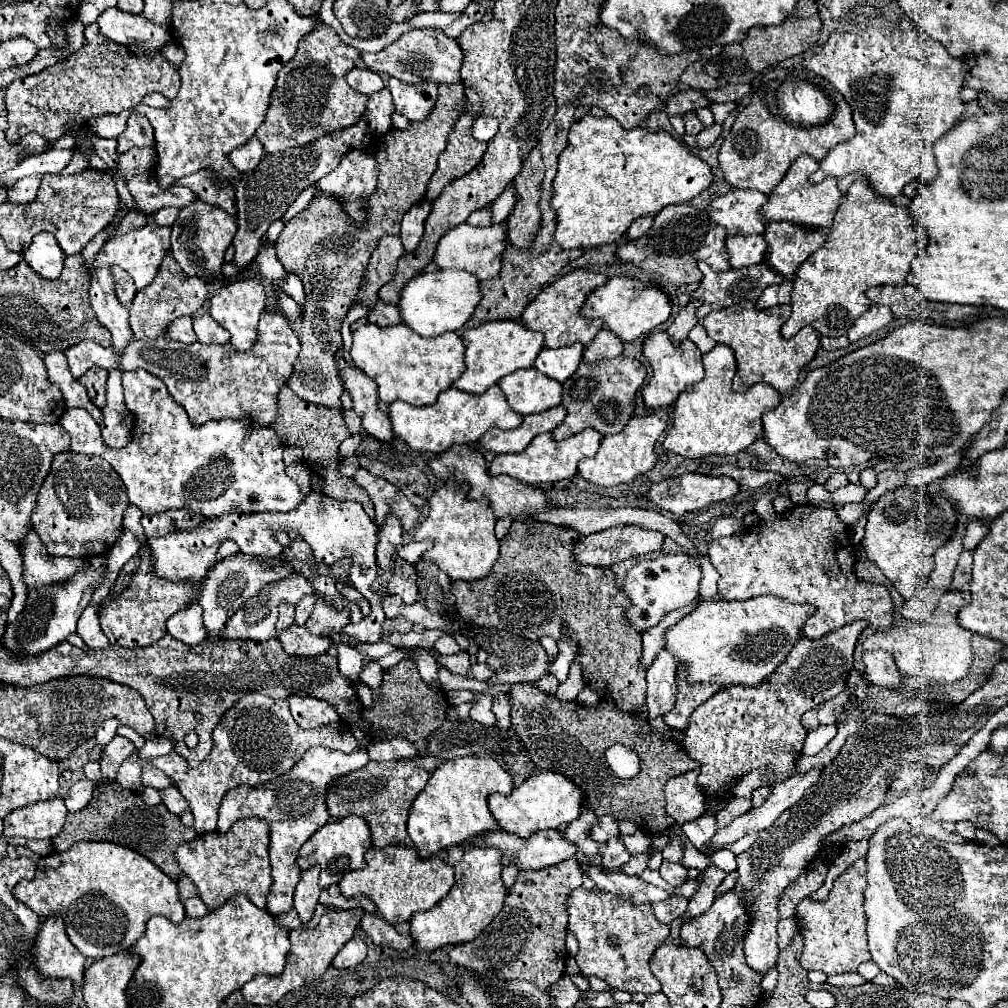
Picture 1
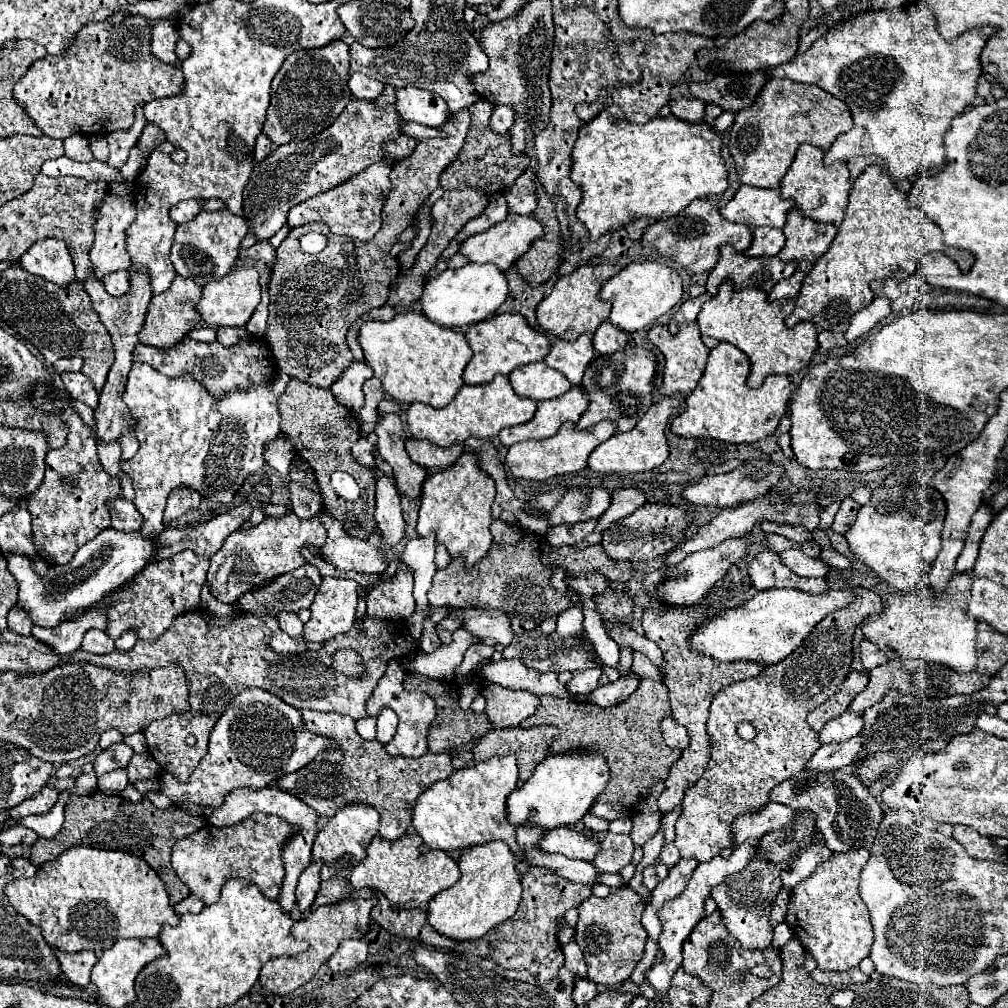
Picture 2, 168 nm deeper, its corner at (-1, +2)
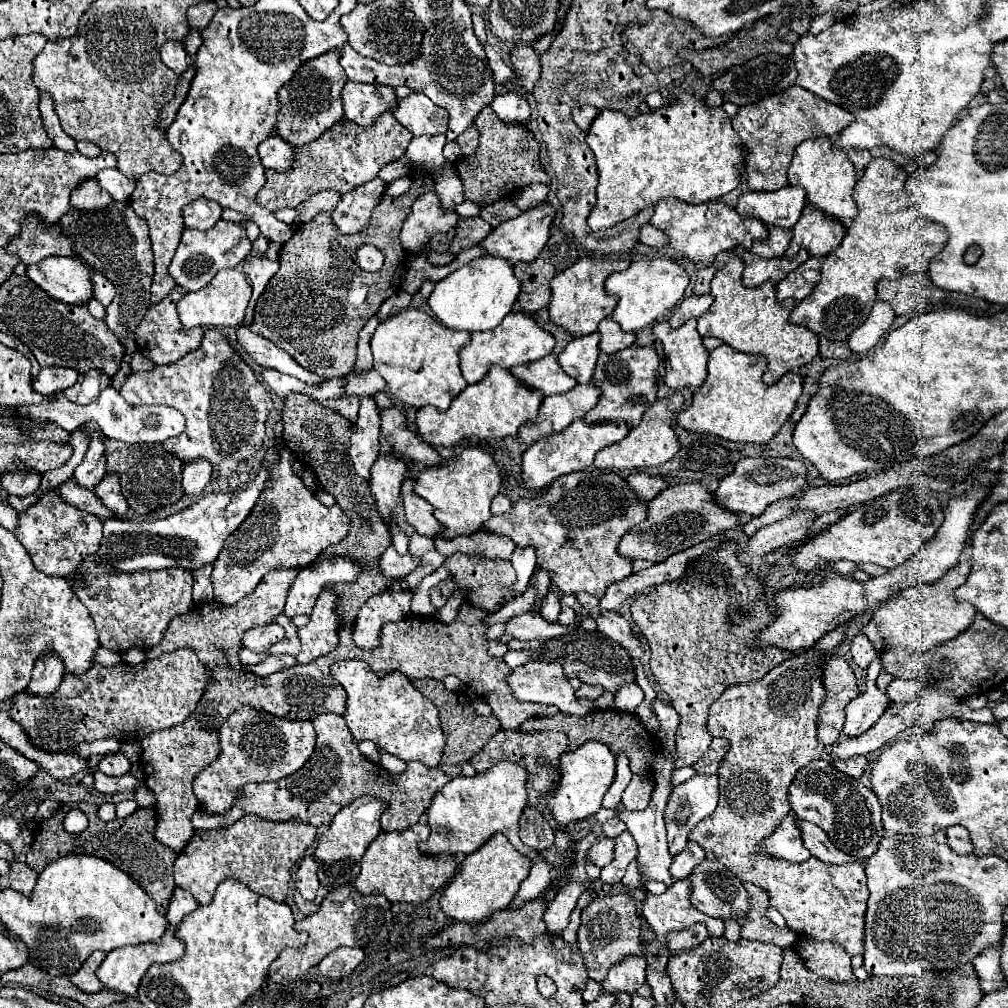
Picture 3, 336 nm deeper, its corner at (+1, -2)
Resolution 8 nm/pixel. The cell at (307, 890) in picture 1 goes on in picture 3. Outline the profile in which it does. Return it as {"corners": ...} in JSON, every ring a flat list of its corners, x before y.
{"corners":[[306,856,296,872,296,890,302,894,304,900,314,900,316,898,316,890,320,888,320,882,318,882,318,876,316,876,316,870,318,870,318,862,314,856]]}

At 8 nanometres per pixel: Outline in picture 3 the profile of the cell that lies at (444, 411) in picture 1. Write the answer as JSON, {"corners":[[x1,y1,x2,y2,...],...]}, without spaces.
{"corners":[[492,366,492,370,476,384,466,386,450,404,448,412,438,412,434,406,424,406,416,414,418,436,430,446,450,448,464,438,506,438,518,432,518,426,534,420,542,404,538,390,524,388,508,370]]}

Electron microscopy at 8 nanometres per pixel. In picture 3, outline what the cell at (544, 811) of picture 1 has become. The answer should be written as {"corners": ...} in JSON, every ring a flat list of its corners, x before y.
{"corners":[[594,740,586,742,586,744,578,746,576,750,560,756,558,768,560,768,560,782,554,786,554,790,550,790,548,794,544,794,538,800,540,804,544,804,548,808,554,822,558,826,566,826,570,822,584,820,586,816,596,814,602,806,602,798,604,798,608,786,614,780,616,758,610,752,610,748,606,744,594,742]]}

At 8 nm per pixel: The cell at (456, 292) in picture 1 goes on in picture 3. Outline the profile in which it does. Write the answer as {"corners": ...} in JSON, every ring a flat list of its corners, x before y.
{"corners":[[482,256,458,268,444,280,436,282,436,288,428,298,428,306,432,308,436,320,452,330,486,332,494,330,502,322,502,318,512,310,518,292,520,282,514,276,512,266,502,258]]}

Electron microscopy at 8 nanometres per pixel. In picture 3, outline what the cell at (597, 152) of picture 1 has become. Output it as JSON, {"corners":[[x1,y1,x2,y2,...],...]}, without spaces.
{"corners":[[682,94,670,106,654,110,650,114,638,114,636,118,628,118,616,110,602,110,592,122,586,142,596,156,598,168,598,190,596,190,596,206,588,216,588,226,592,232,602,228,612,228,618,222,624,222,638,214,644,208,654,206,662,198,678,198,688,204,702,204,708,200,716,200,722,194,732,192,740,182,738,164,744,162,744,148,740,144,738,134,730,126,730,118,722,108,708,108,702,98]]}

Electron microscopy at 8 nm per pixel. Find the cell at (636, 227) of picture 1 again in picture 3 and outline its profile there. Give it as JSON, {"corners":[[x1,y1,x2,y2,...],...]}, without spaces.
{"corners":[[644,224,640,228,640,242,646,246,666,246,666,238,664,234,660,234,660,230,656,230,652,224]]}

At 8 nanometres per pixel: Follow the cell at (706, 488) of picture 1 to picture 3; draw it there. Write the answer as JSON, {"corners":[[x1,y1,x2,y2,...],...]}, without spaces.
{"corners":[[742,458,736,472,724,476,716,490,716,504,750,516,758,516,776,500,796,496,804,490,806,468,798,458]]}

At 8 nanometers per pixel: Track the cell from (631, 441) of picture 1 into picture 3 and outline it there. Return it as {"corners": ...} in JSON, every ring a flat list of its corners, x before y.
{"corners":[[678,394,668,396,664,400,656,400,654,406,648,408,646,414,642,416,642,424,638,428,632,428,624,440,620,440,596,454,594,466,600,470,644,470,644,468,660,466,660,464,672,460,672,456,680,450,678,438,672,430,672,420,680,410,682,410,682,396,678,396]]}

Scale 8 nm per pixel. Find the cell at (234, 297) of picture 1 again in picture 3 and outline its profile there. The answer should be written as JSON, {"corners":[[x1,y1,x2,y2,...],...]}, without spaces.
{"corners":[[220,270,208,286,198,292,186,292,178,302,178,314,184,328,236,328,244,320,248,300,252,296,252,286,240,270]]}

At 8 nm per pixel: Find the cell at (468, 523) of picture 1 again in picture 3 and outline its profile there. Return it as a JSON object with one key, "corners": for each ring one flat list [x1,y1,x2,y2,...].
{"corners":[[466,448,458,458,450,464,438,468,426,468,416,484,414,492,434,506,434,516,440,524,444,524,440,536,450,540,456,536,476,534,482,524,492,516,490,502,500,490,500,474,492,456,480,448]]}

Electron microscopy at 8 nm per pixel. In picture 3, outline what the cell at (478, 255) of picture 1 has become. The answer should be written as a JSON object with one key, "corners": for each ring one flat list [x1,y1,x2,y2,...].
{"corners":[[542,204,538,208,526,210,524,214,502,222,498,228,494,228,478,246,482,250,486,250,486,254,494,256,494,258,502,258,510,264,516,262,532,262,544,248,548,236,550,236,550,224,554,220,554,210,548,204]]}

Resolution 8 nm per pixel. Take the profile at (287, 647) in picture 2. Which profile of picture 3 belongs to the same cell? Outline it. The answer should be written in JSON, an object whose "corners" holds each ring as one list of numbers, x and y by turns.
{"corners":[[266,624,252,628,244,634,244,646,256,652,260,658,268,658,268,648,284,638,284,630,278,624]]}

